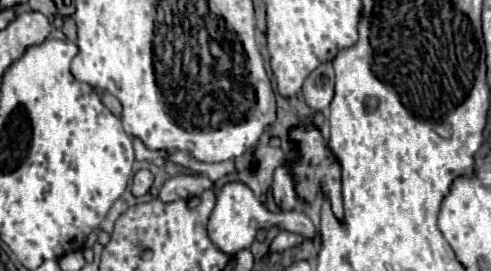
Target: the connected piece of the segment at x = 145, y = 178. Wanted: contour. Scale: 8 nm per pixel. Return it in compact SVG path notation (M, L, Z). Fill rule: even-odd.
M139 170L133 178L131 192L133 192L133 196L143 196L149 192L151 186L153 186L153 174L149 170Z

